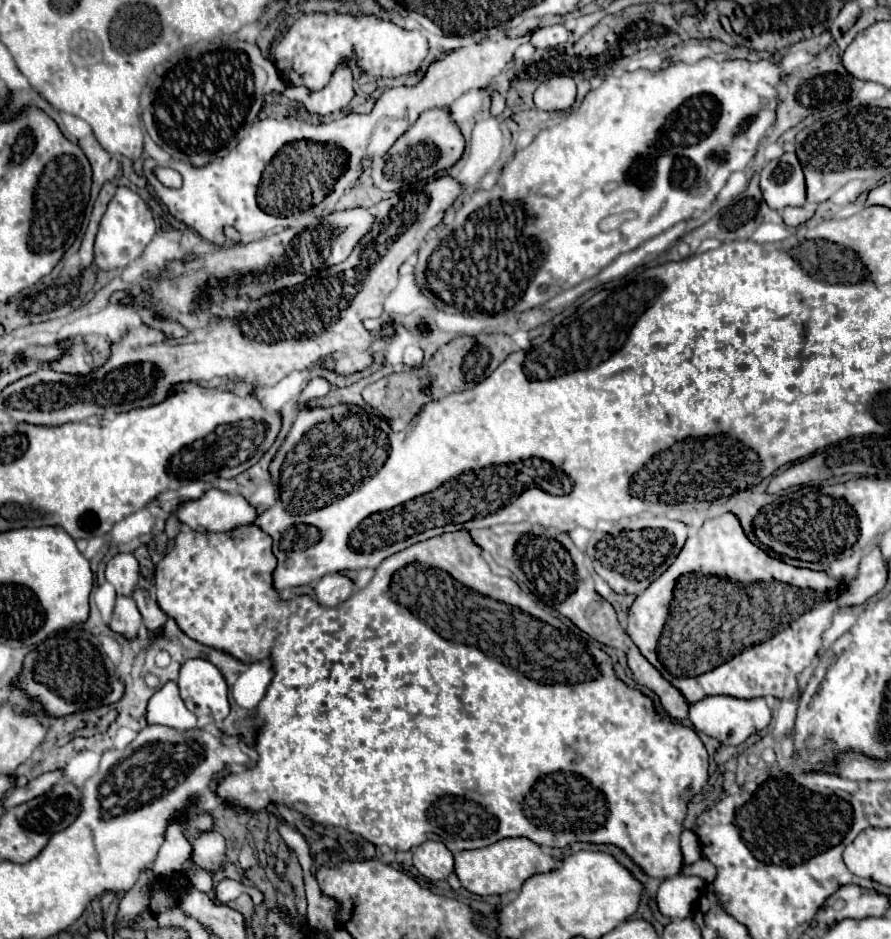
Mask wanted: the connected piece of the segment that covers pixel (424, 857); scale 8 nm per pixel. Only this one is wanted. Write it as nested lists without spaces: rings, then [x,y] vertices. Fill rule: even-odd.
[[[428,841],[412,849],[414,867],[428,881],[444,881],[454,871],[454,857],[440,841]]]

